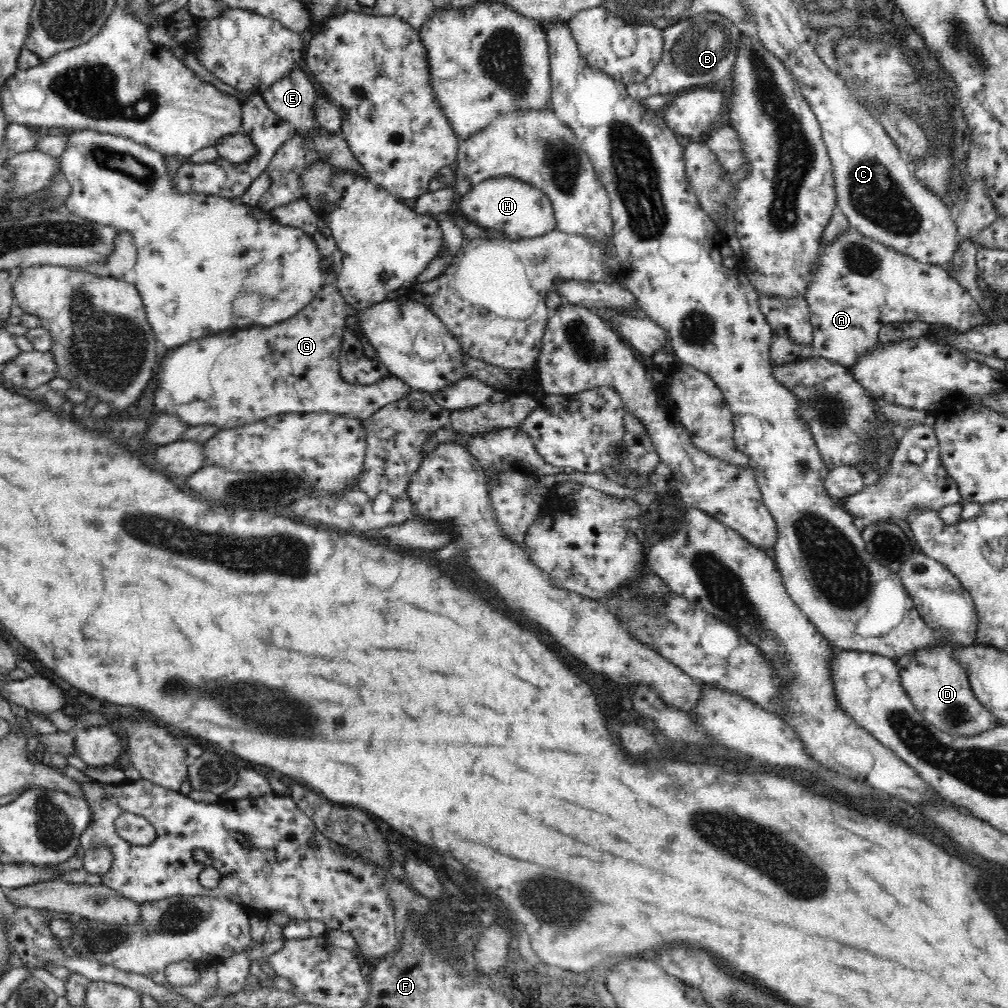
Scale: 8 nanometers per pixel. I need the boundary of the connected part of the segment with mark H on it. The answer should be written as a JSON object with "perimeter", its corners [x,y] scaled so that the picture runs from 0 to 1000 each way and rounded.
{"perimeter":[[[508,175],[484,177],[468,189],[462,190],[456,199],[456,208],[460,215],[479,226],[496,228],[505,238],[530,236],[552,227],[552,215],[548,199],[536,187]]]}

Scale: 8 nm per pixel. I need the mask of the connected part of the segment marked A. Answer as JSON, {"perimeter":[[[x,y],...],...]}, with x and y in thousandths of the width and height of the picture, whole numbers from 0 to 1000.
{"perimeter":[[[842,225],[835,234],[831,234],[825,242],[819,242],[815,244],[815,252],[813,252],[813,264],[812,268],[808,270],[808,280],[802,284],[800,288],[800,298],[805,312],[806,320],[806,344],[808,345],[809,352],[812,354],[817,354],[821,357],[829,358],[837,363],[843,365],[858,349],[861,349],[872,338],[872,329],[878,321],[886,319],[920,319],[921,321],[932,320],[933,322],[940,322],[946,324],[949,328],[957,330],[963,325],[982,321],[980,316],[976,313],[974,307],[970,300],[964,296],[964,294],[954,285],[946,275],[943,275],[939,268],[935,265],[927,264],[926,262],[917,262],[907,258],[904,254],[893,252],[884,246],[879,246],[876,242],[853,232],[848,226]]]}

